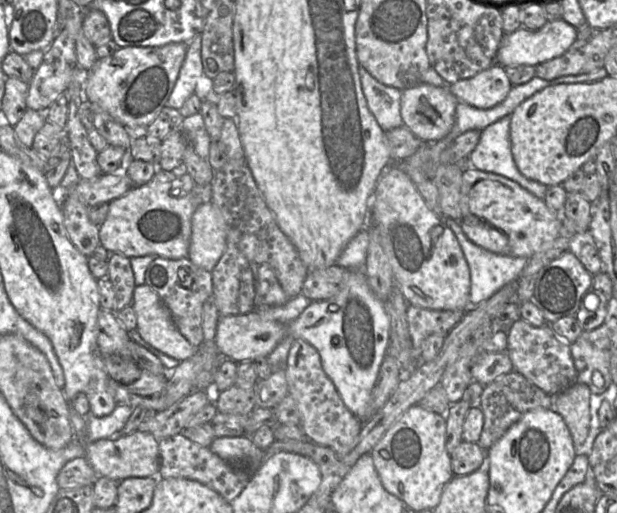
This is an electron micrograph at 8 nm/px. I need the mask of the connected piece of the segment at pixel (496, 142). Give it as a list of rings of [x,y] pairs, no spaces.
[[[510,115],[481,130],[479,142],[470,159],[477,170],[499,174],[517,182],[540,199],[544,199],[547,186],[526,178],[513,159],[510,142]]]

